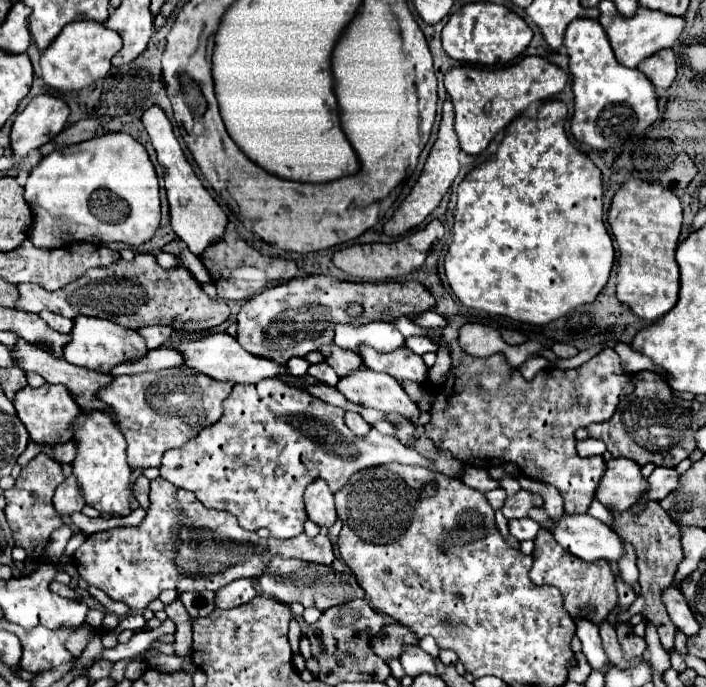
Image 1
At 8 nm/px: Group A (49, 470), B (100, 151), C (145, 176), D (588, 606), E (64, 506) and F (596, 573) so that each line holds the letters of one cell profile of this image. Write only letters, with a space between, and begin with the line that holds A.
A
B C
D F
E

